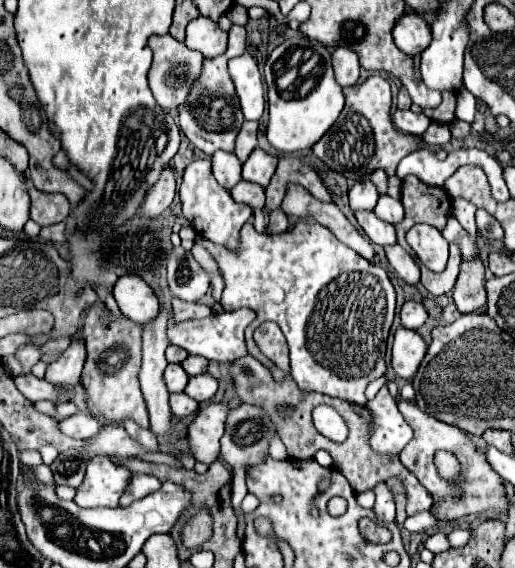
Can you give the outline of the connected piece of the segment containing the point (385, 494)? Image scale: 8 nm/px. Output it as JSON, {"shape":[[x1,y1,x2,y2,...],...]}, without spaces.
{"shape":[[385,482,377,484,373,490,377,496,373,512,377,514,377,518,381,518,385,522,393,522,395,520,395,496,393,496,393,492,387,488]]}

